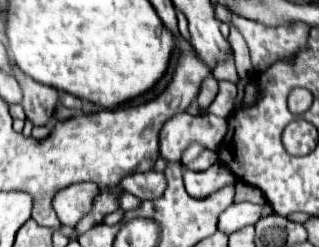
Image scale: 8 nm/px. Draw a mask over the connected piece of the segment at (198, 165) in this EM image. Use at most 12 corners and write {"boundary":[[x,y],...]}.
{"boundary":[[202,151],[186,167],[206,171],[218,161],[216,151]]}

